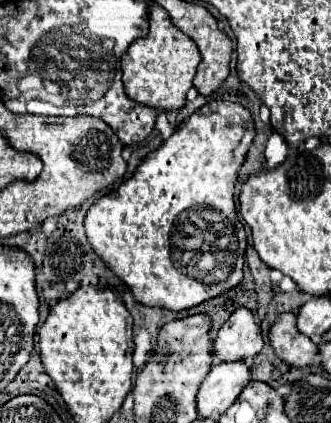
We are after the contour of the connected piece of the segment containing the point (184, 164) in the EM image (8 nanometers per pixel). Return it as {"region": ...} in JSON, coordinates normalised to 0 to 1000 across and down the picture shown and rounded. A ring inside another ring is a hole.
{"region":[[[674,236],[637,241],[631,251],[613,251],[607,260],[577,270],[541,298],[541,307],[529,307],[511,331],[498,331],[468,359],[444,364],[384,430],[366,430],[366,440],[341,459],[311,463],[269,492],[257,511],[257,548],[269,577],[281,582],[287,600],[323,624],[323,634],[384,671],[420,719],[547,738],[577,723],[601,723],[650,700],[668,700],[668,690],[686,690],[728,671],[746,567],[734,530],[722,525],[710,501],[704,463],[710,430],[764,322],[770,303],[746,255]],[[619,539],[674,539],[674,558]],[[662,610],[674,610],[668,667],[644,657],[650,638],[662,638],[668,629]]]}

